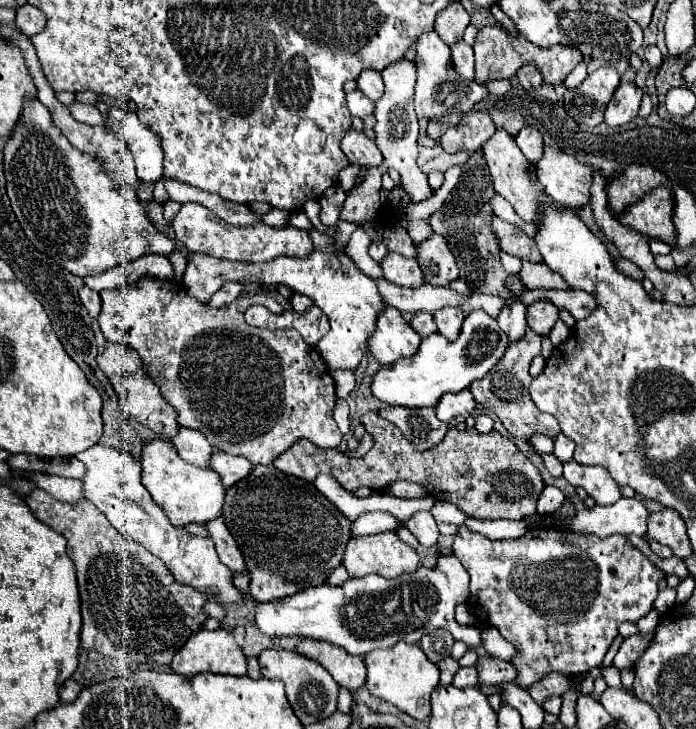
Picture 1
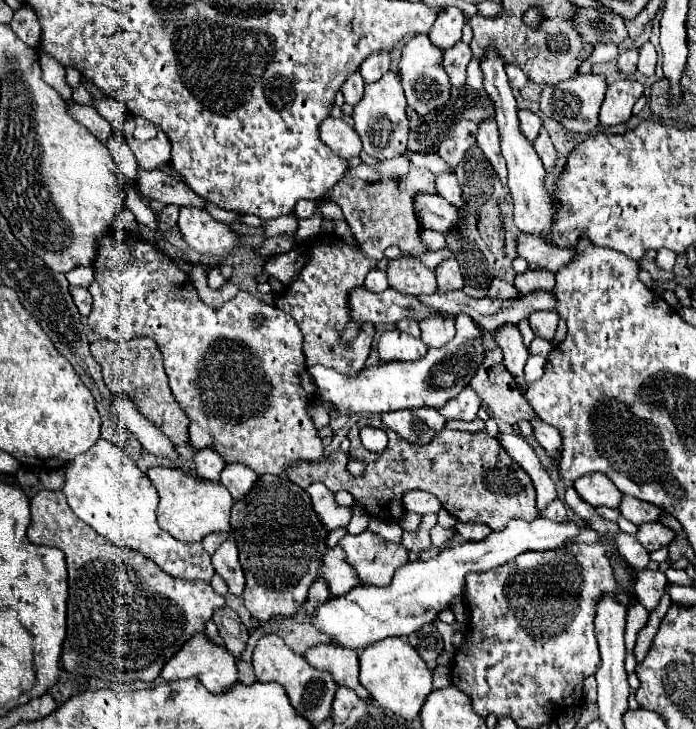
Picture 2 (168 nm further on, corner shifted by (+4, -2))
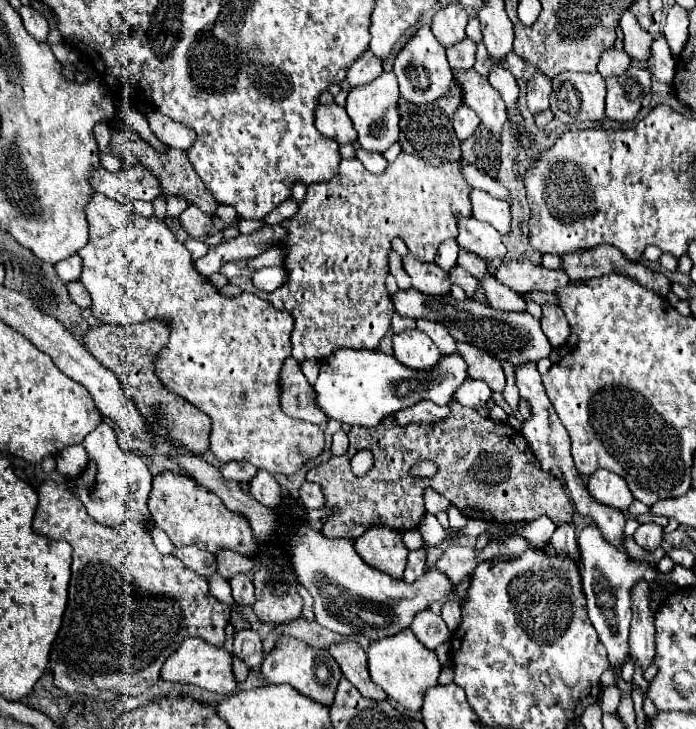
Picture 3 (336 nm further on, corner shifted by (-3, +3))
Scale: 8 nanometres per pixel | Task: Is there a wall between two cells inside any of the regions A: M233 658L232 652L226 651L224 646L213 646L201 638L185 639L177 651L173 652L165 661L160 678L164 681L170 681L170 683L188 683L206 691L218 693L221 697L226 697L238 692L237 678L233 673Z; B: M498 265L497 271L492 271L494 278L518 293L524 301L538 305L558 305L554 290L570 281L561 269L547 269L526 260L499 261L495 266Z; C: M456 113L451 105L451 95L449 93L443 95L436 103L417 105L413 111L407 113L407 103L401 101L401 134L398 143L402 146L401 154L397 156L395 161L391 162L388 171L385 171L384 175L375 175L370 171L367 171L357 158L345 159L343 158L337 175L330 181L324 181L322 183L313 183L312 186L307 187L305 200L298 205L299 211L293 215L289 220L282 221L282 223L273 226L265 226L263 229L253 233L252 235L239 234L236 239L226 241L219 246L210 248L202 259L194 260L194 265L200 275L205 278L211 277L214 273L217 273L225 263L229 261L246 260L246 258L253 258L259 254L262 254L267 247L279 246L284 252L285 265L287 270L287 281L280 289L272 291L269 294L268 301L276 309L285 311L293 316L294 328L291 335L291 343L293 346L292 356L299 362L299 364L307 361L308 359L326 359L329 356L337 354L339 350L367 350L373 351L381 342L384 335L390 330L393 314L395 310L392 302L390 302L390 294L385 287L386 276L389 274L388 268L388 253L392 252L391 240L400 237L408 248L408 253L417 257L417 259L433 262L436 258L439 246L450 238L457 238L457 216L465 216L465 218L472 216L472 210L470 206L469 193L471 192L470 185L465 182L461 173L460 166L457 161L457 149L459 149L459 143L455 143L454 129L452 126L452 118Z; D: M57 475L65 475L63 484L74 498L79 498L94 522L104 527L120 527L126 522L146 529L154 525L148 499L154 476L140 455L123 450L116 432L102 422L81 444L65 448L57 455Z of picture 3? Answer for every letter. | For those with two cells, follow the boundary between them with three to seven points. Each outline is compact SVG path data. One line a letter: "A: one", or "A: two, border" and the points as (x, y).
A: one
B: two, border (553, 292), (530, 291), (520, 295)
C: one
D: two, border (80, 444), (87, 458), (85, 467), (75, 477), (65, 480)

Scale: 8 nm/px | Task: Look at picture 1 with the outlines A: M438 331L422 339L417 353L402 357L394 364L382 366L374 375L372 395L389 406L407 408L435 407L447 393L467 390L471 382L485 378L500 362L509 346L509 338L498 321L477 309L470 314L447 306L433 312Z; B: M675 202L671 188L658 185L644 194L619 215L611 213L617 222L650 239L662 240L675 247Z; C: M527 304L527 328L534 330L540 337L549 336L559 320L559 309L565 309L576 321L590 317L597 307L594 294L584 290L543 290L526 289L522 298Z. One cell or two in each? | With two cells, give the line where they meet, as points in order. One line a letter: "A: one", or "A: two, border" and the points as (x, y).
A: two, border (466, 315), (459, 333), (454, 339), (449, 340), (443, 334), (437, 333)
B: one
C: two, border (527, 305), (539, 298), (544, 298), (559, 308)

